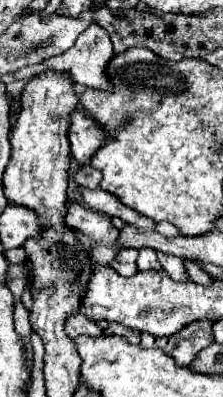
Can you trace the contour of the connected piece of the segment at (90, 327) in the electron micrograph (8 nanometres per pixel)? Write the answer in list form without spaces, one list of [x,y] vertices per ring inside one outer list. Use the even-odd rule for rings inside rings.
[[[73,313],[73,315],[69,315],[69,319],[65,321],[65,333],[67,333],[71,339],[75,339],[75,337],[79,337],[79,335],[93,335],[93,337],[97,337],[97,335],[101,335],[103,331],[101,331],[91,319],[87,319],[83,313]]]

